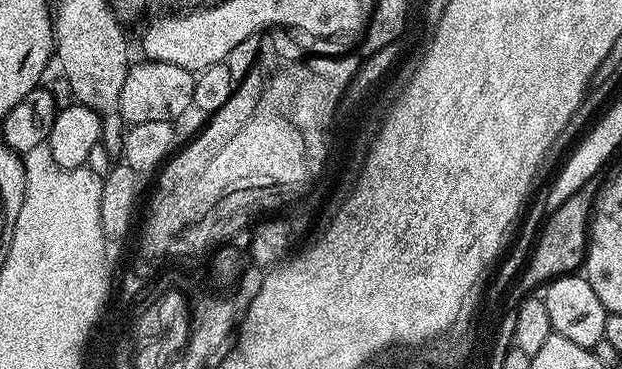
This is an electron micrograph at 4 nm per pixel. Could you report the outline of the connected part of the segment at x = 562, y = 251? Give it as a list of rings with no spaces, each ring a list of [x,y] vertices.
[[[598,177],[586,180],[585,184],[573,193],[573,196],[569,196],[564,203],[558,204],[554,218],[551,218],[547,230],[544,230],[543,238],[539,240],[539,254],[535,254],[535,262],[531,262],[531,270],[527,270],[527,278],[523,278],[523,286],[534,291],[536,288],[552,282],[554,278],[576,273],[584,265],[591,215],[595,209],[595,199],[601,189],[599,181]]]

